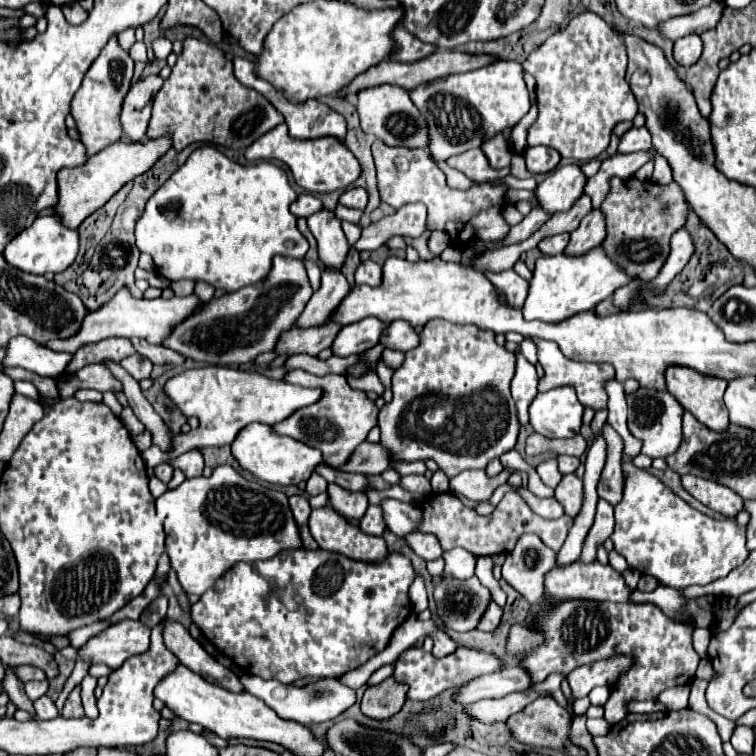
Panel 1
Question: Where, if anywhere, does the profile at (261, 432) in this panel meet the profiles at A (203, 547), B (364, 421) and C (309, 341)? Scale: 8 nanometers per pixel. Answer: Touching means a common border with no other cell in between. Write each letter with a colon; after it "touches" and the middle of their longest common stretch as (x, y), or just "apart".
A: touches (267, 484)
B: touches (300, 440)
C: apart

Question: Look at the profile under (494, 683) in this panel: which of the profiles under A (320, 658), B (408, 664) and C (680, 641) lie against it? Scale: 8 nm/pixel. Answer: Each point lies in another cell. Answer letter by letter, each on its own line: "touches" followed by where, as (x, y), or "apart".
A: apart
B: touches (477, 677)
C: touches (527, 673)

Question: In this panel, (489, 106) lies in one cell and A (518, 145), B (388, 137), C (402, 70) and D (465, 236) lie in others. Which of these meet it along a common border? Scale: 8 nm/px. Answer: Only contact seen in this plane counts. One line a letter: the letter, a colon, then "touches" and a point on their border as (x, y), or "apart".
A: touches (523, 117)
B: touches (423, 116)
C: touches (453, 74)
D: touches (430, 154)

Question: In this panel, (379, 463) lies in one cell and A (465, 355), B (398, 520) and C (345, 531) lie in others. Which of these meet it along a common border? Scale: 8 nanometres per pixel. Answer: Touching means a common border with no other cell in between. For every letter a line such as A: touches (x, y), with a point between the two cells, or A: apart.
A: touches (386, 453)
B: apart
C: apart

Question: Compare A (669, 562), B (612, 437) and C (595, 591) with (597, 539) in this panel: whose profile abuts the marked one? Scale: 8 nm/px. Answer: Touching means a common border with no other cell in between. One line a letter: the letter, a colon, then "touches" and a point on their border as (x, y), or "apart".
A: touches (614, 522)
B: touches (607, 502)
C: touches (586, 562)

